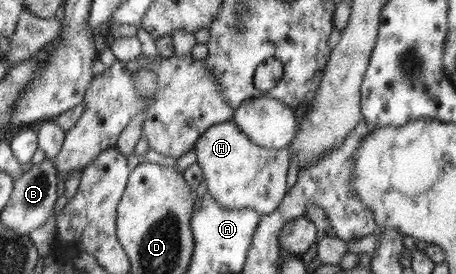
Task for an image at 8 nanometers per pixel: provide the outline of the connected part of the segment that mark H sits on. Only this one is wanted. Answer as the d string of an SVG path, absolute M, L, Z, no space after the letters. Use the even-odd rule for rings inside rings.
M226 121L222 124L210 128L205 135L197 141L195 151L198 165L202 168L203 192L209 193L216 198L225 209L254 209L262 216L276 212L281 205L281 201L288 193L286 184L286 175L290 169L291 153L289 148L284 149L264 149L256 145L246 134L242 133L241 127L232 121Z

